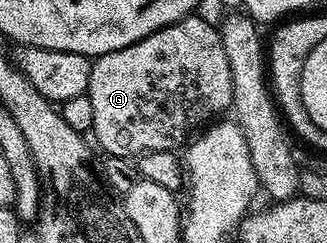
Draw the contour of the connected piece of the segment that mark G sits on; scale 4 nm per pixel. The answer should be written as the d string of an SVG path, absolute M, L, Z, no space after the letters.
M189 16L178 20L174 24L170 24L166 28L162 28L158 32L154 32L150 36L146 36L142 40L138 40L134 44L130 44L126 48L118 48L118 52L106 52L92 63L87 96L90 100L90 104L94 104L94 124L91 129L98 136L100 150L103 151L105 155L113 154L119 158L135 159L141 154L149 154L150 152L158 152L159 150L179 151L197 131L207 127L213 120L219 119L221 115L223 115L220 113L222 113L223 110L227 111L232 105L230 60L226 60L226 48L222 48L220 31L217 27L206 24L206 20L202 20L199 16Z

